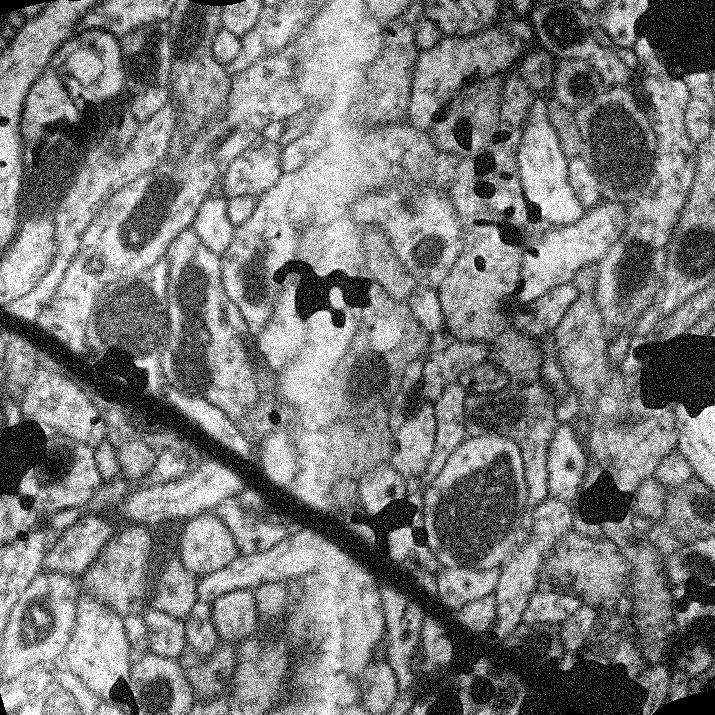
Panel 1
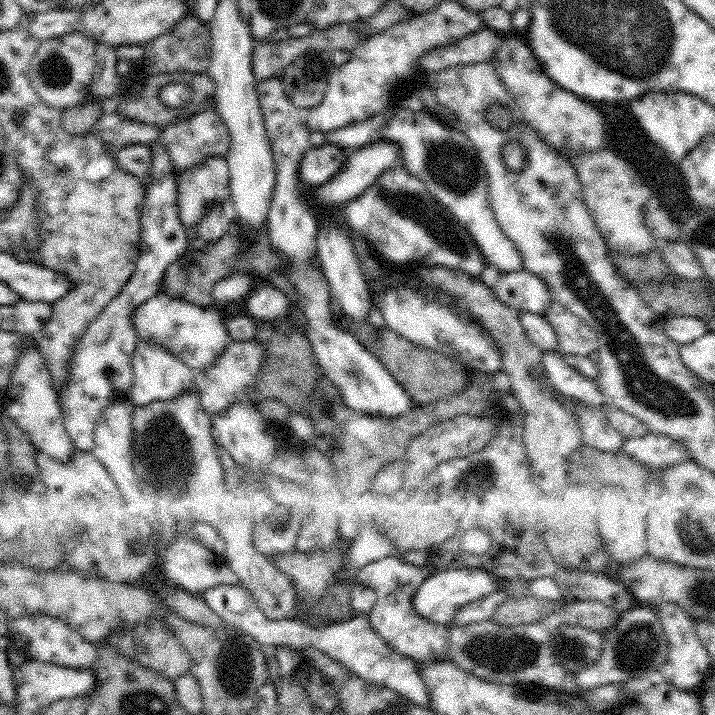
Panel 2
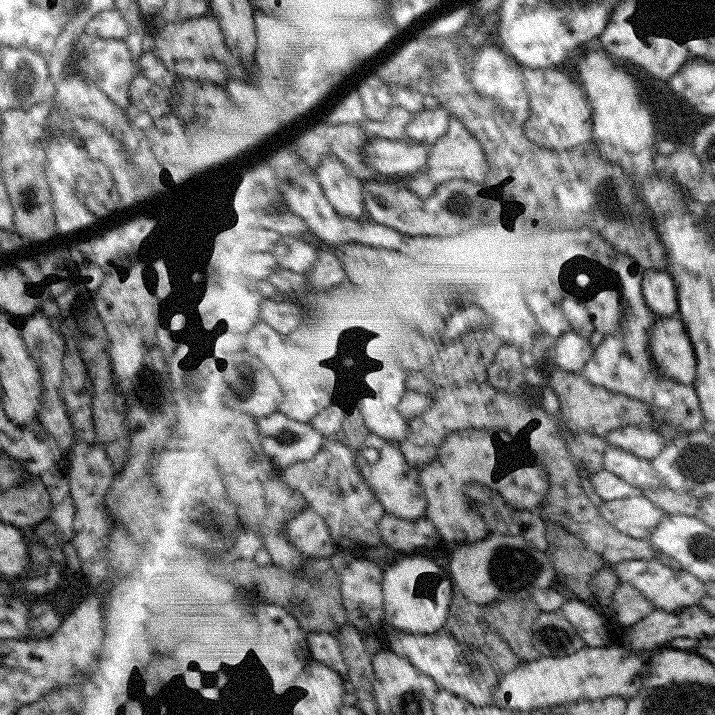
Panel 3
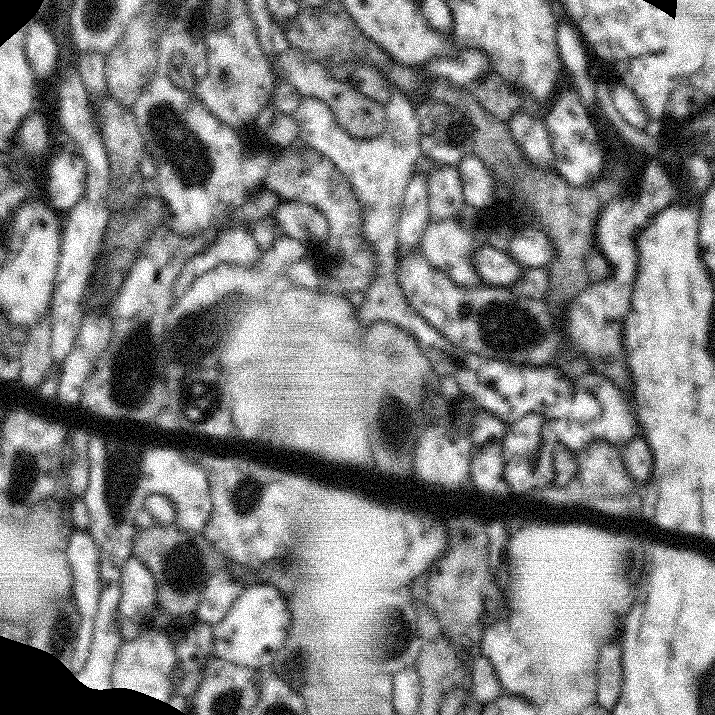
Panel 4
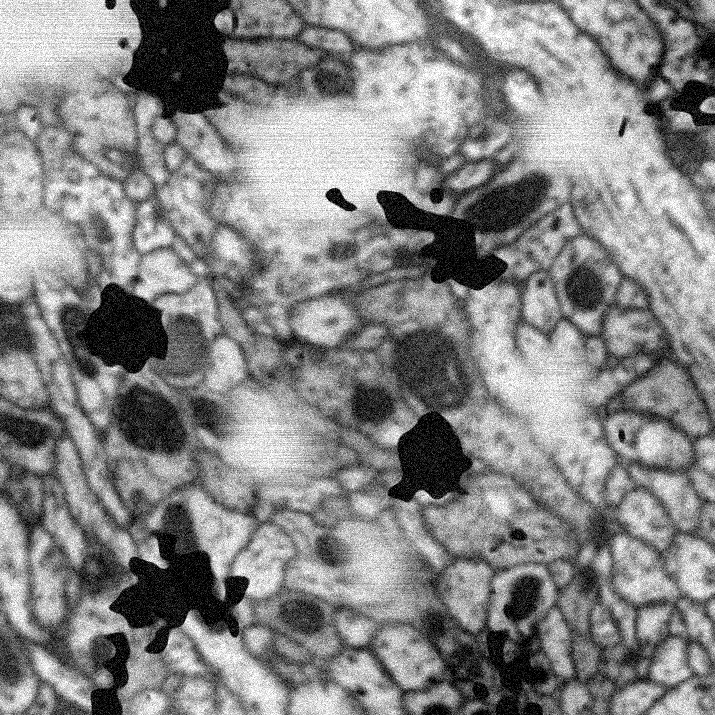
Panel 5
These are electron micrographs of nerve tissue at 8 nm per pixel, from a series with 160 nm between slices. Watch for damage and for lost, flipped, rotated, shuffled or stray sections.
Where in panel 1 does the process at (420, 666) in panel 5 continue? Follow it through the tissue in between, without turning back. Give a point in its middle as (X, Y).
(543, 169)

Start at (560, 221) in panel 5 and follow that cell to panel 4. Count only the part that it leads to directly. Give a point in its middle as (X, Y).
(380, 171)

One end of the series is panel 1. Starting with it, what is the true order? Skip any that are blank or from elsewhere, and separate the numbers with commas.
1, 2, 3, 4, 5

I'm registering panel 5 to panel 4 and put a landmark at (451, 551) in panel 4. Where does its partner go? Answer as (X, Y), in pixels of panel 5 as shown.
(548, 504)

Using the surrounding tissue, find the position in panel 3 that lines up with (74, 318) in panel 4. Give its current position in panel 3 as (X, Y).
(82, 411)

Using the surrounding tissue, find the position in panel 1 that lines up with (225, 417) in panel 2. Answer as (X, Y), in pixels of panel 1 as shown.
(412, 472)

